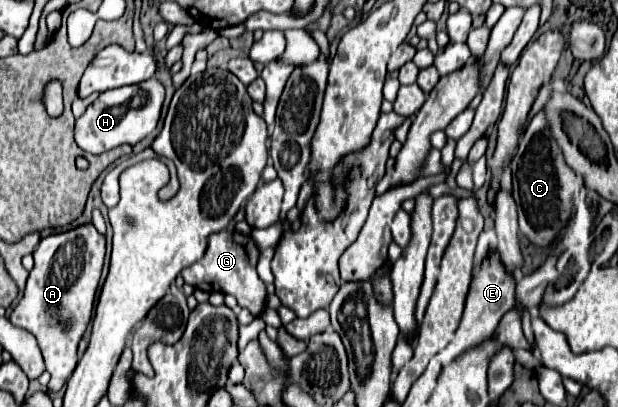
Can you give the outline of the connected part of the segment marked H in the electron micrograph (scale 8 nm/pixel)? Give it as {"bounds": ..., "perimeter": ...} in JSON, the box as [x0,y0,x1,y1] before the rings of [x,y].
{"bounds":[74,78,166,154],"perimeter":[[[150,78],[150,80],[144,80],[134,86],[122,86],[116,90],[102,92],[88,106],[84,116],[80,116],[76,120],[76,130],[74,130],[76,144],[84,152],[90,152],[90,154],[102,154],[120,144],[130,144],[130,146],[138,144],[158,126],[164,96],[166,96],[166,92],[158,78]]]}

